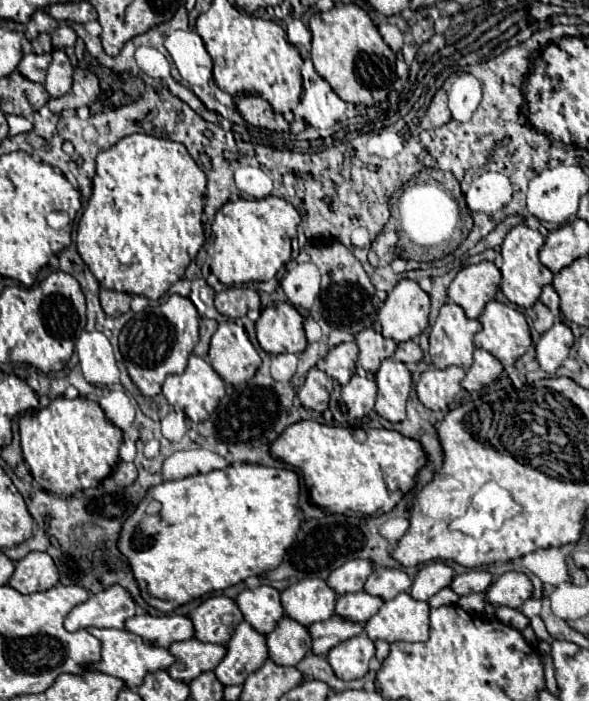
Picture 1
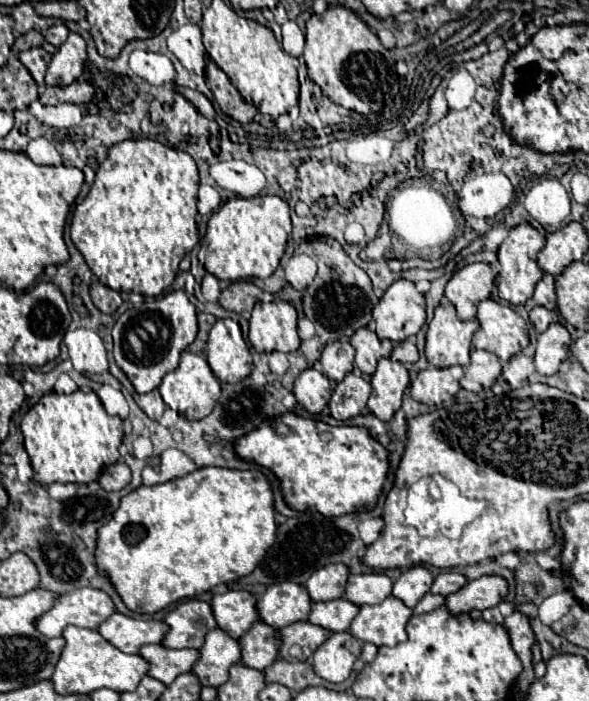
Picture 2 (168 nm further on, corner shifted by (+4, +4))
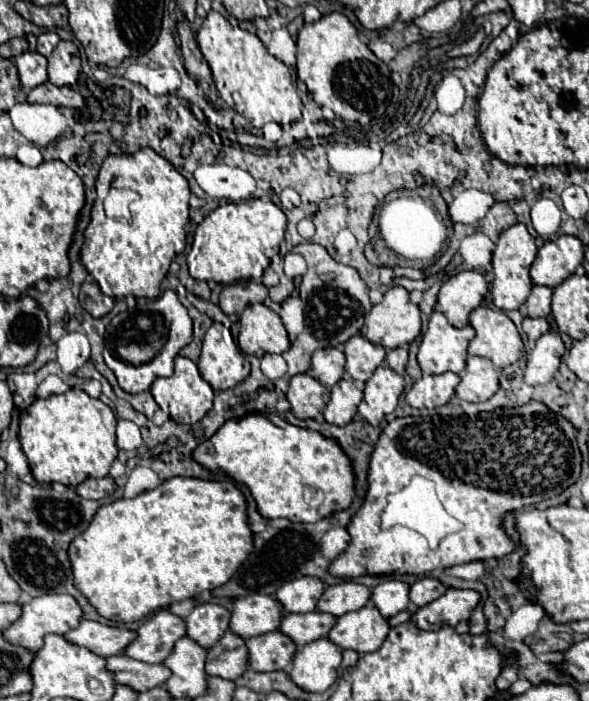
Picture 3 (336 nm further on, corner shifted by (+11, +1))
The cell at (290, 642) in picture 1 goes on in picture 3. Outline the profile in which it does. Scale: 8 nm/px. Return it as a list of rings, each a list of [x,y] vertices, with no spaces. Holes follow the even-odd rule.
[[[232,630],[224,634],[210,650],[206,658],[206,672],[226,680],[236,680],[248,670],[248,648],[244,638],[236,638]]]

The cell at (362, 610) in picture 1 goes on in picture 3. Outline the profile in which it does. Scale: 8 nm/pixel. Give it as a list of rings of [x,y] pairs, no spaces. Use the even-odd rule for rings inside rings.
[[[320,610],[308,614],[286,614],[282,618],[280,630],[290,636],[298,646],[314,642],[318,638],[328,636],[328,630],[336,626],[338,618],[334,614],[324,614]]]

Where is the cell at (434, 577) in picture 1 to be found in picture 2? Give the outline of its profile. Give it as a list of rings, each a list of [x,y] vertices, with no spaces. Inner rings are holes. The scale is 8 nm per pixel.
[[[417,565],[417,567],[411,567],[401,573],[401,577],[393,583],[391,595],[401,599],[407,607],[413,609],[417,605],[417,601],[429,591],[431,583],[433,583],[433,575],[425,567]]]

